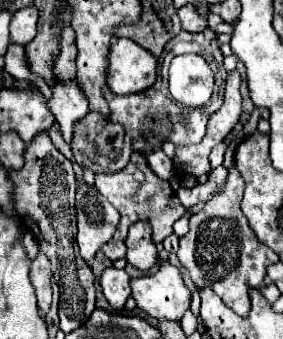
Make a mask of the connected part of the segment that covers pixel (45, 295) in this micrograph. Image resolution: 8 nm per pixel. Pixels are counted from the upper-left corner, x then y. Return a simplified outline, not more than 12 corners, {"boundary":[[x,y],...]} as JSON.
{"boundary":[[45,253],[31,261],[39,313],[51,305],[51,263]]}

